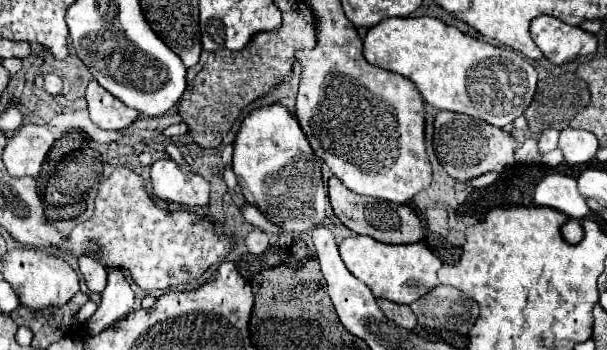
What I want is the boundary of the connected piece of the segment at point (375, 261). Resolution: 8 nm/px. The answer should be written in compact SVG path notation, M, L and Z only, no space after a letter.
M351 236L339 244L339 252L349 272L365 282L375 298L385 298L397 304L413 304L439 284L437 272L443 262L425 243L383 244L371 236Z

